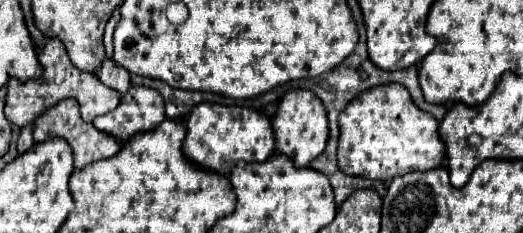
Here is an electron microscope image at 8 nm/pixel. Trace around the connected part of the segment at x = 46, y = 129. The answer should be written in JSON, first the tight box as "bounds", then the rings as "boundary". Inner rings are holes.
{"bounds":[33,98,121,168],"boundary":[[[65,98],[61,102],[57,102],[55,106],[47,108],[37,120],[35,120],[35,130],[33,130],[33,138],[35,142],[43,142],[43,140],[49,140],[51,136],[61,136],[65,138],[71,148],[73,148],[73,154],[75,154],[75,168],[83,168],[91,162],[97,162],[97,160],[103,160],[103,158],[111,158],[113,154],[117,154],[117,150],[121,148],[121,142],[113,136],[113,134],[105,134],[103,130],[97,130],[93,124],[87,124],[83,118],[81,118],[81,112],[79,112],[79,106],[77,106],[77,100],[73,98]]]}

